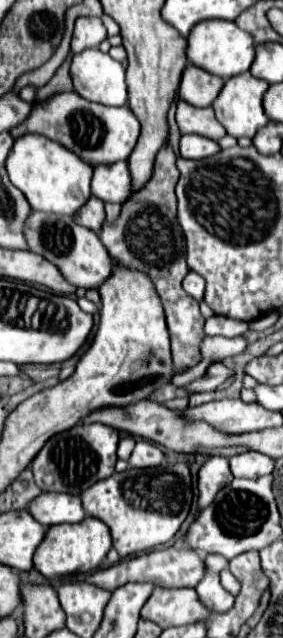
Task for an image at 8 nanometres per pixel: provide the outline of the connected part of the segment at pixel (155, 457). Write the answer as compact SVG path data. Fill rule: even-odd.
M138 440L128 462L132 468L148 468L148 466L160 466L162 460L164 460L164 454L158 446L154 446L148 440Z

